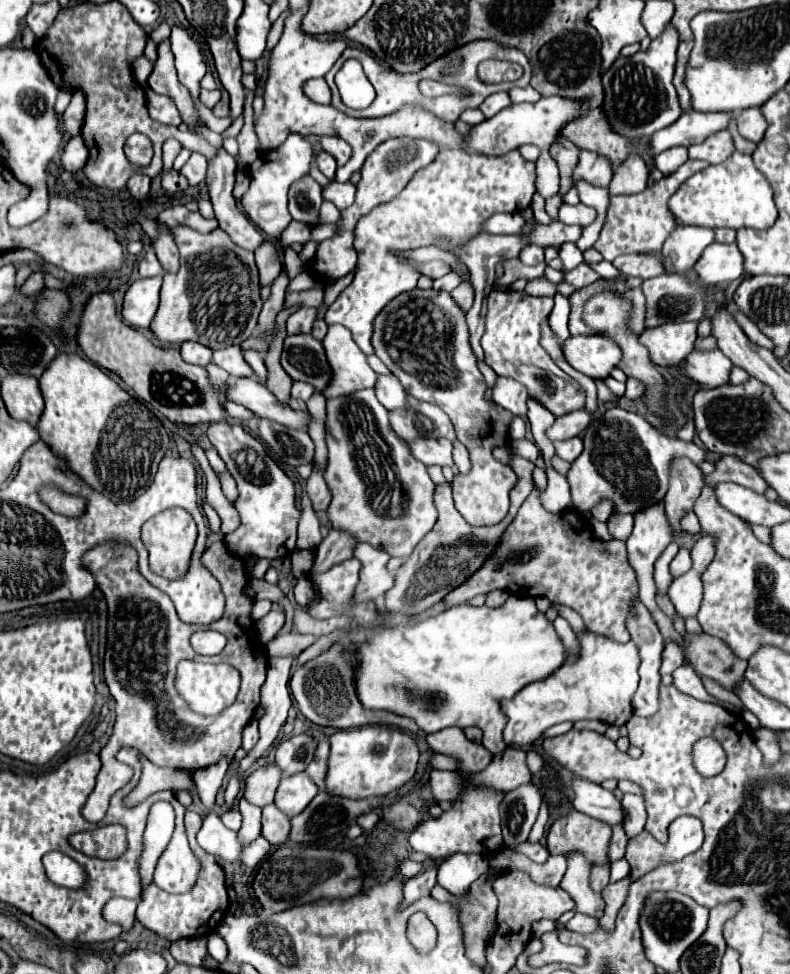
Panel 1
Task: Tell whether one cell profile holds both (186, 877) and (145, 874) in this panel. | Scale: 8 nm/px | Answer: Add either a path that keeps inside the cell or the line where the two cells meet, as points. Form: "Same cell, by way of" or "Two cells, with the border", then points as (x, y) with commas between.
Two cells, with the border (153, 883), (157, 862), (166, 850), (175, 830), (175, 810), (171, 803), (166, 801)

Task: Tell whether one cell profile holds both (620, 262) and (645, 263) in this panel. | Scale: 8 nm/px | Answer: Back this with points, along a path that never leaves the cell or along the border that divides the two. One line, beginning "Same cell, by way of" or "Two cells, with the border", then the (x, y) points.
Same cell, by way of (625, 259), (645, 260)

